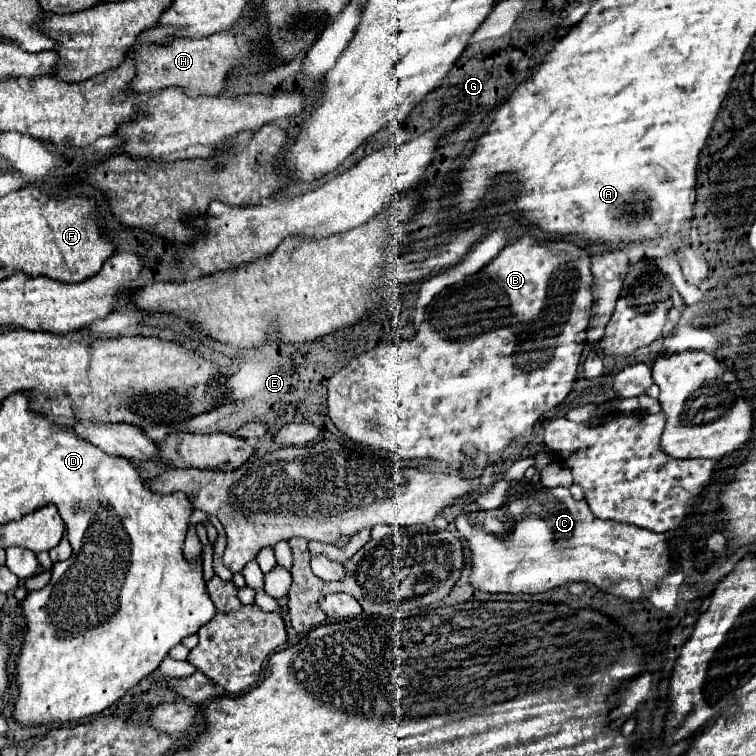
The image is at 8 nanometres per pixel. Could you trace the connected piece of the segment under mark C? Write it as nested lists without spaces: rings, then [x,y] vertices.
[[[498,479],[484,495],[464,507],[456,517],[456,529],[472,551],[470,583],[488,593],[542,593],[564,583],[590,581],[606,593],[636,601],[644,597],[644,591],[660,587],[670,575],[672,559],[664,533],[596,519],[588,509],[588,503],[584,499],[574,501],[564,487],[548,489],[526,481],[508,483],[506,479]]]

